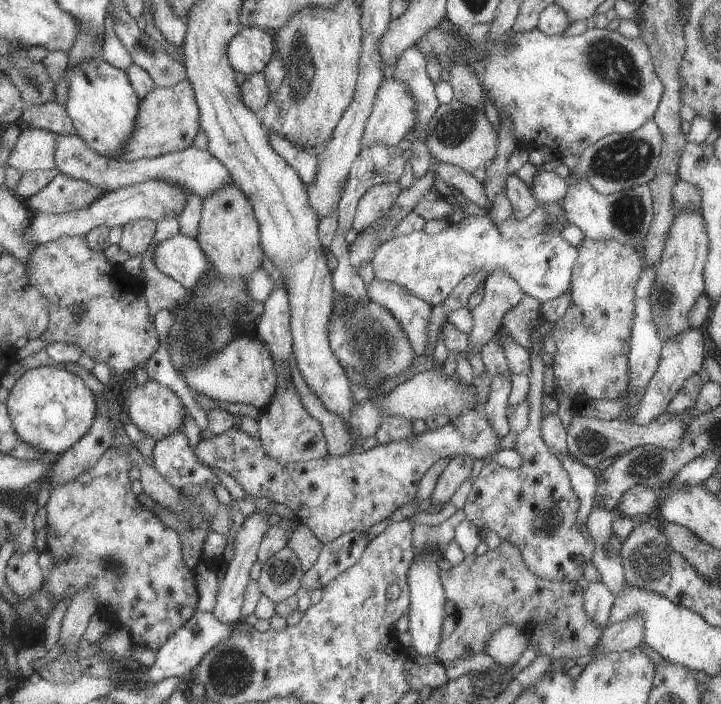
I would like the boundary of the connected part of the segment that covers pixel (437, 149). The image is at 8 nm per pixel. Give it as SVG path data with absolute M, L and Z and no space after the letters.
M451 99L447 104L439 104L427 122L425 146L437 163L445 162L459 166L463 172L471 174L475 168L486 168L496 156L497 134L483 112L471 108L460 101Z

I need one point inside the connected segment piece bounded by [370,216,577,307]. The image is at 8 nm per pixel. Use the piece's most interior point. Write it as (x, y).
(428, 266)

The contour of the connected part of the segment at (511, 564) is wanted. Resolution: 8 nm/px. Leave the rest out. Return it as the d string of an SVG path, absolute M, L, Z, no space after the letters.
M500 542L497 548L487 549L480 556L474 553L464 556L463 560L456 566L449 568L449 570L440 570L440 580L443 582L447 606L454 613L456 619L455 628L440 640L440 644L434 652L433 659L442 664L453 662L457 658L465 660L472 654L483 652L483 646L487 644L491 634L505 624L519 628L527 640L526 645L533 646L537 655L545 654L553 660L587 656L595 648L595 644L599 642L599 637L603 634L604 628L595 626L591 622L591 618L585 614L583 590L576 582L557 582L535 576L523 564L519 550L509 542Z

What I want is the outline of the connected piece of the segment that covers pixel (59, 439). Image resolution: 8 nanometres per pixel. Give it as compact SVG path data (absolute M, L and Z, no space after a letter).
M40 366L21 373L8 390L5 406L19 441L59 455L75 444L92 426L95 404L83 380L64 369Z

